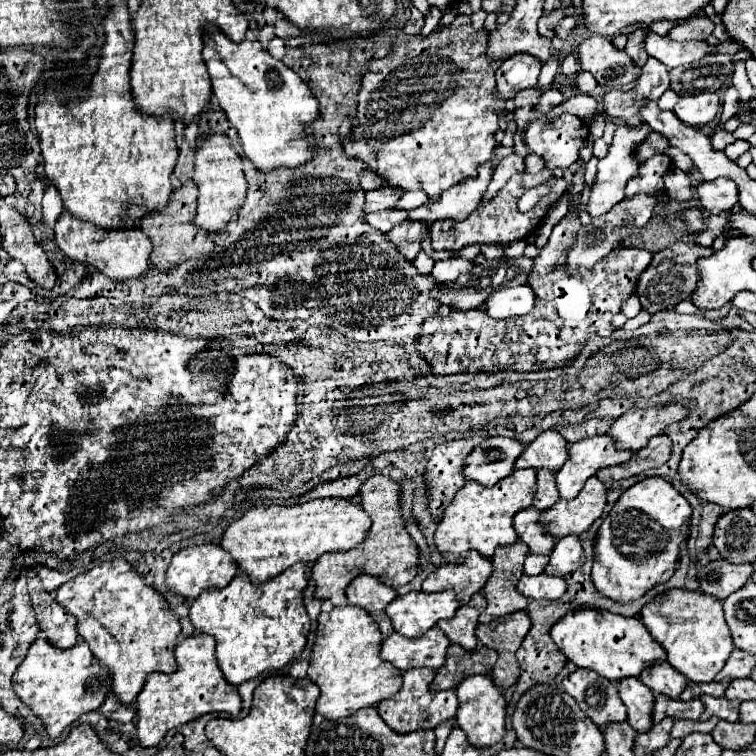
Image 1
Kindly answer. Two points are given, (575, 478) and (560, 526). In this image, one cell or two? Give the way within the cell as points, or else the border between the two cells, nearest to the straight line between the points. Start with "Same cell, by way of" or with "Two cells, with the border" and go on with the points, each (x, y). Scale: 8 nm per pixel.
Two cells, with the border (560, 499), (572, 500), (576, 498), (587, 483), (587, 480), (596, 476)

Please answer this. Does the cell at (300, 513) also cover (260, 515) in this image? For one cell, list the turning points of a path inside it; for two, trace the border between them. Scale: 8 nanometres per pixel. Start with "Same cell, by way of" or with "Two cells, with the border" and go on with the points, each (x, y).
Same cell, by way of (294, 513)

